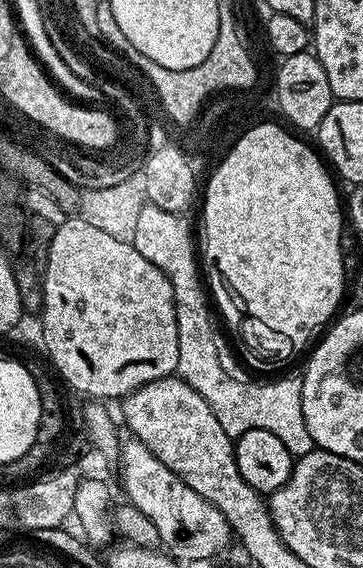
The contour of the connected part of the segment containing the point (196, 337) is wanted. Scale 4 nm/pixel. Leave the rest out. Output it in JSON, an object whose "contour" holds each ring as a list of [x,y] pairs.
{"contour":[[[148,202],[141,214],[137,214],[137,226],[133,233],[135,248],[145,254],[157,270],[165,273],[173,286],[179,347],[177,376],[205,398],[218,422],[221,422],[222,429],[232,438],[245,434],[245,430],[269,430],[269,434],[277,434],[277,438],[285,442],[292,457],[316,451],[313,438],[309,438],[309,429],[305,427],[305,414],[301,414],[302,379],[295,375],[284,380],[254,380],[239,365],[226,338],[219,333],[215,325],[216,317],[209,307],[209,292],[201,275],[197,240],[191,237],[191,224],[187,218],[178,212],[161,210]]]}

